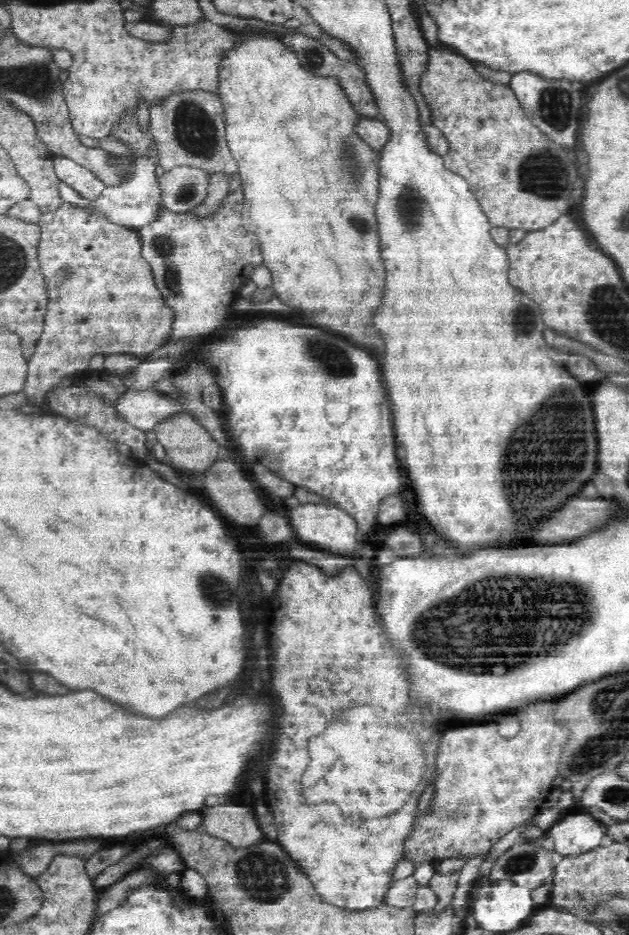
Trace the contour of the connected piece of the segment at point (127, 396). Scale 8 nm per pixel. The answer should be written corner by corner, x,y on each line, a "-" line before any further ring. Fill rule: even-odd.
126,389
112,403
119,420
140,430
152,430
156,422
172,412
181,410
172,396
165,396
154,389

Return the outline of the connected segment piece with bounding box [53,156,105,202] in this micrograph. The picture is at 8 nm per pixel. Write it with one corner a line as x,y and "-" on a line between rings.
56,156
53,160
53,169
59,180
72,186
72,190
76,191
80,198
95,202
103,195
104,183
100,182
90,170
78,165
75,160
66,156

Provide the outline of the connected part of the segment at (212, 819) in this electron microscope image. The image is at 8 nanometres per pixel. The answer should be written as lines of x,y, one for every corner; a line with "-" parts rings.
214,806
204,808
202,814
201,831
227,840
234,848
249,847
266,840
255,811
248,806

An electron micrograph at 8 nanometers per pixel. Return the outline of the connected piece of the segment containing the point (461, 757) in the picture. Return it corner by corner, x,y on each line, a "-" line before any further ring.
534,704
534,706
528,706
524,710
520,710
519,722
522,724
522,728
514,737
503,737
498,733
498,726
496,724
486,724
486,726
470,726
470,728
458,728
458,730
442,730
444,734
441,734
440,746
438,746
438,752
436,752
436,774
432,777
430,783
434,783
434,796
430,806
424,810
424,812
418,812
418,815
412,820
412,830
410,830
408,836
404,838
404,846
402,846
401,860
406,862
412,862
415,868
422,866
422,864
436,865
440,860
446,860
446,858
468,858
469,860
476,857
482,857
488,853
490,848
502,838
506,836
510,830
522,826
524,822
531,820
538,811
538,808
546,801
546,797
551,793
551,790
557,783
558,774
558,760
560,760
560,754
562,754
562,748
564,742
568,740
568,734
565,730
562,730
560,725
554,723
554,717
552,714
556,708
556,704

